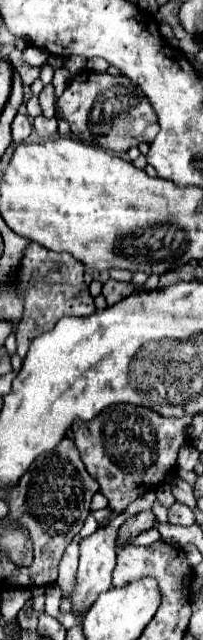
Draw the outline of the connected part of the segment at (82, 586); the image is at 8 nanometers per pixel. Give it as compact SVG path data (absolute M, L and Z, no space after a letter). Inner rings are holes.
M155 490L146 492L142 497L138 498L119 516L117 519L113 519L109 525L105 527L99 527L91 537L83 539L81 541L81 557L79 557L79 569L77 569L77 575L75 575L75 587L73 591L67 595L63 593L61 599L69 599L71 601L71 613L77 613L77 615L83 615L87 613L87 609L95 603L95 599L99 597L99 593L111 589L111 573L113 573L113 567L115 567L115 539L117 539L117 529L125 523L129 517L150 509L156 500Z

